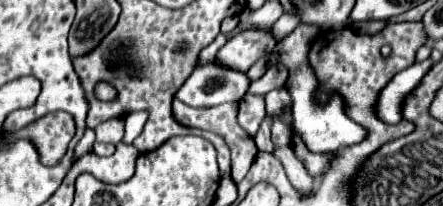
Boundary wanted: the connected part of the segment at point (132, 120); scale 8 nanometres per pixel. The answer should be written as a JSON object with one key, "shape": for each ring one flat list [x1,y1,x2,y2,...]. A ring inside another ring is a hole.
{"shape":[[138,111,127,115,125,118,125,134,122,141,132,144,134,139,142,132,147,119,147,111]]}

